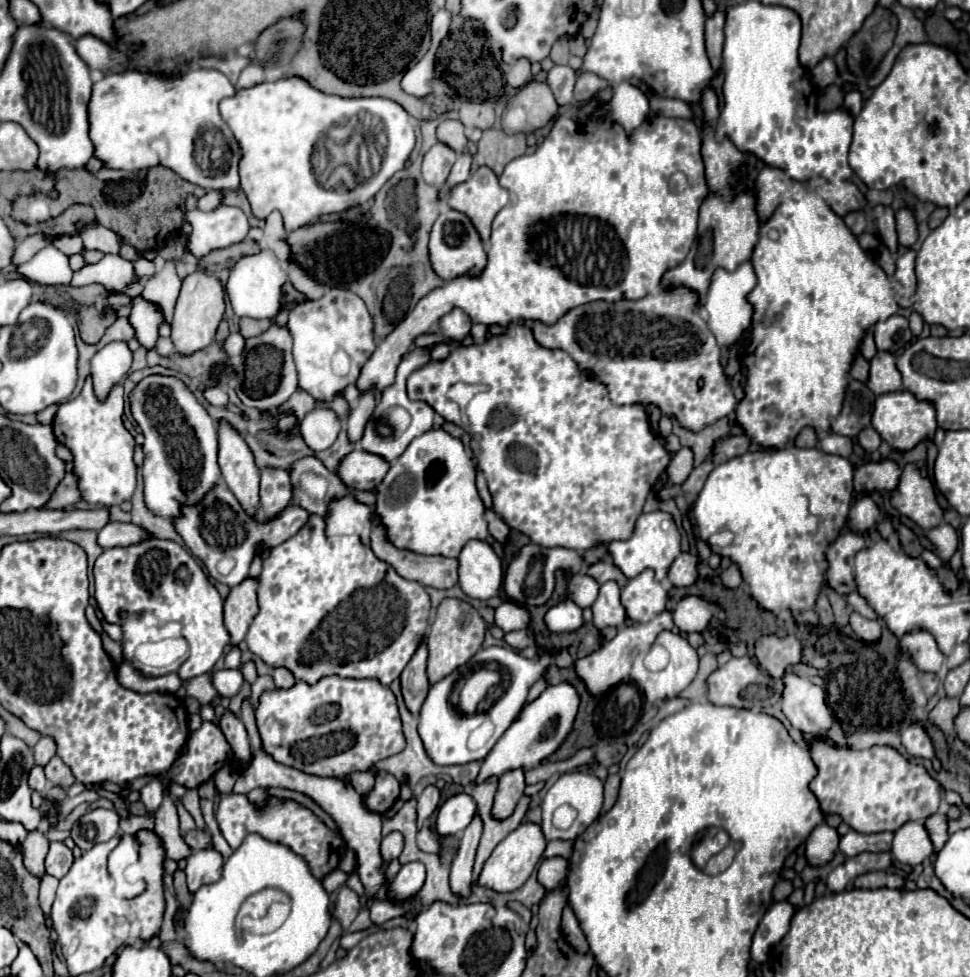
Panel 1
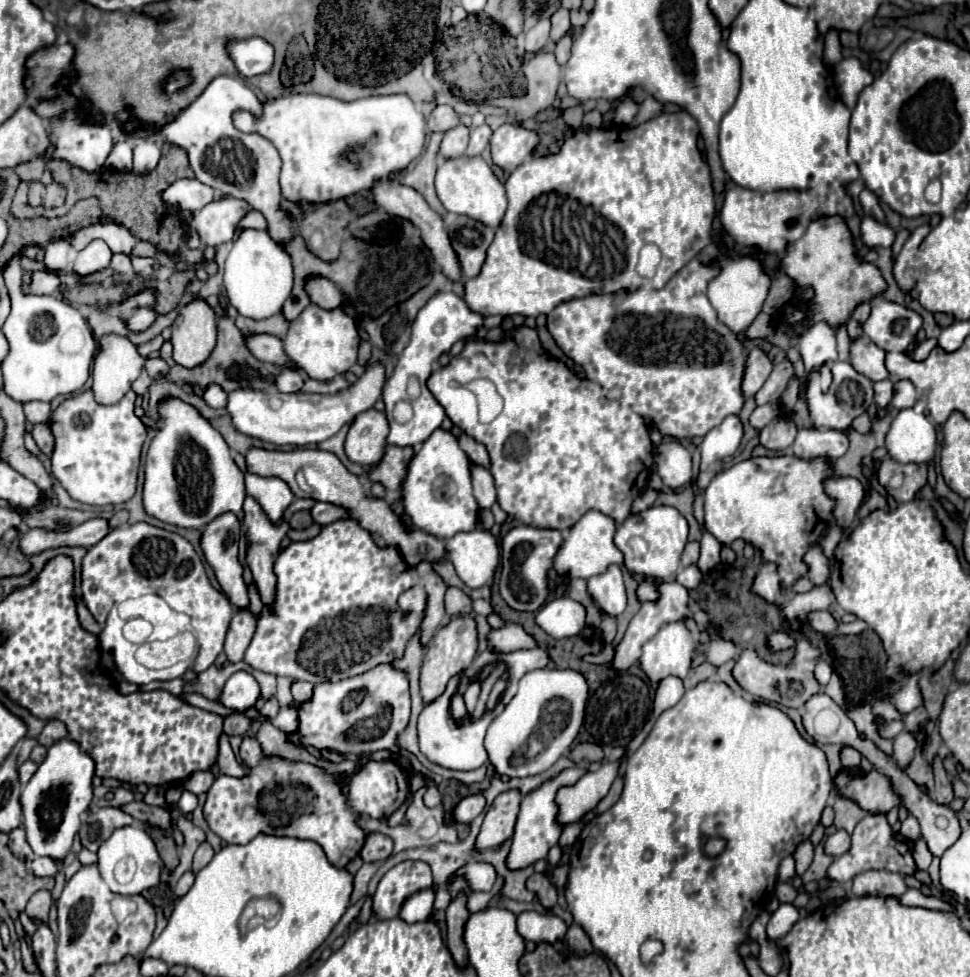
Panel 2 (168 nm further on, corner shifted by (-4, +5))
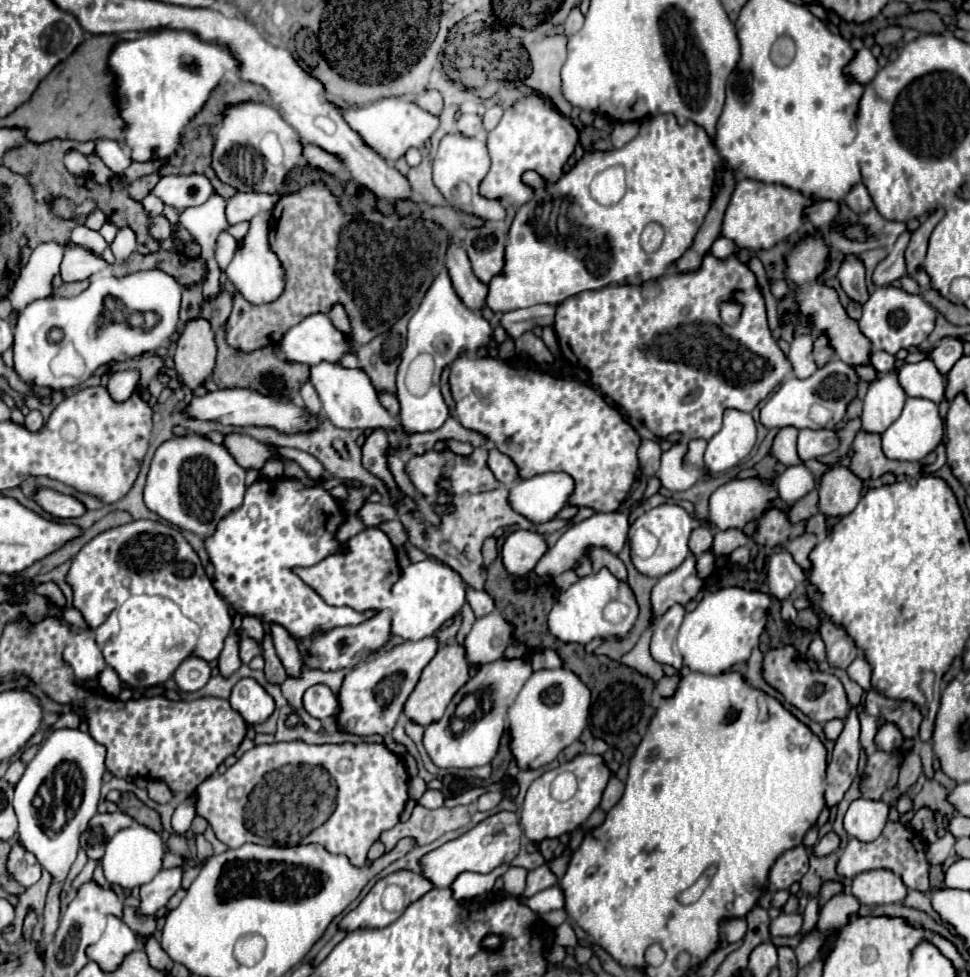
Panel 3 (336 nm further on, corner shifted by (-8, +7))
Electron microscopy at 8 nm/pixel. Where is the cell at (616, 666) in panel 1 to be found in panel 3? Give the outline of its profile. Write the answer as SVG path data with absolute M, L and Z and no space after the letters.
M690 554L680 568L660 576L658 584L652 590L652 608L654 616L660 618L674 602L686 606L702 588L704 580L696 572L696 556Z

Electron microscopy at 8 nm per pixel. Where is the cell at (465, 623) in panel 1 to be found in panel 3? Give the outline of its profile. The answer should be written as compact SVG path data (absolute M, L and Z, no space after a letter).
M456 644L440 648L438 654L424 668L420 682L416 684L414 692L410 694L410 698L404 704L406 718L412 720L414 724L420 724L420 726L428 726L428 724L440 720L440 716L444 714L452 696L468 682L468 678L470 678L470 672L468 672L468 660L464 656L464 648L456 646Z

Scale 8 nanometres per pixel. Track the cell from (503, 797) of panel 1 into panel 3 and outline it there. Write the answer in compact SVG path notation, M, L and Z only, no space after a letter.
M516 812L494 814L494 816L486 818L484 822L480 822L478 826L474 826L472 830L458 836L456 840L450 840L446 844L442 844L440 848L424 854L420 858L420 874L428 882L432 882L436 888L450 886L466 870L478 872L478 874L488 874L494 868L498 868L500 864L512 862L518 856L520 840L522 840L522 828L518 822L518 814Z

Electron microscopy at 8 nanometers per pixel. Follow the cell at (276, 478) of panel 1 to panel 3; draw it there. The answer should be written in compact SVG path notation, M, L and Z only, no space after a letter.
M266 636L264 638L264 644L262 644L262 656L264 656L264 674L266 674L266 680L270 684L282 684L286 680L286 670L280 662L280 658L276 656L274 652L274 646L272 646L272 638Z

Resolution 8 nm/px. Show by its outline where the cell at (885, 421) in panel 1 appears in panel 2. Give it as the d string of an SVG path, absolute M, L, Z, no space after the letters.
M880 380L880 382L874 382L874 400L876 400L876 406L880 412L886 412L890 406L892 406L892 398L896 394L896 388L894 388L894 382L892 380Z

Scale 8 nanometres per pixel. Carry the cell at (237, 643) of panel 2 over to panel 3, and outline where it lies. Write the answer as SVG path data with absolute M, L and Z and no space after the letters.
M230 634L224 642L224 650L218 658L218 670L224 678L228 678L230 674L234 674L240 668L240 656L238 656L238 636Z

